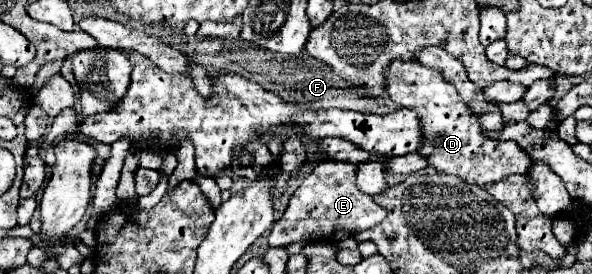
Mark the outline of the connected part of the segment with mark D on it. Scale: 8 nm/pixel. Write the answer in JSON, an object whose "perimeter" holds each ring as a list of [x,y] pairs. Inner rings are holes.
{"perimeter":[[[392,60],[384,72],[386,90],[390,98],[400,108],[410,108],[418,112],[422,122],[422,132],[426,136],[422,148],[422,156],[428,158],[428,164],[444,174],[456,174],[470,184],[484,186],[488,182],[504,180],[512,174],[530,172],[530,156],[518,148],[514,142],[496,142],[482,136],[480,122],[472,116],[462,102],[456,88],[442,76],[438,68],[426,68],[418,60]]]}

